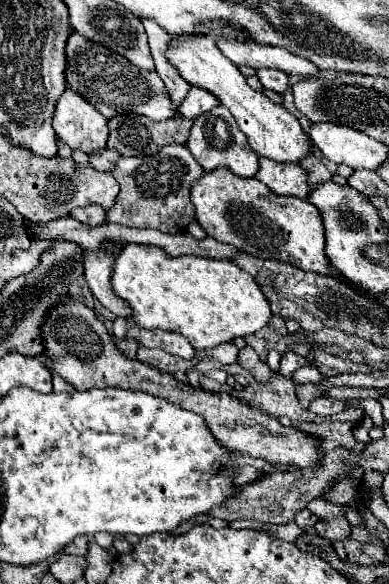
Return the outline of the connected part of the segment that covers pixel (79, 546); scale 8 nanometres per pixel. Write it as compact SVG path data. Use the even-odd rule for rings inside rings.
M76 537L66 549L64 553L70 553L70 555L86 555L88 553L88 539L86 537Z

